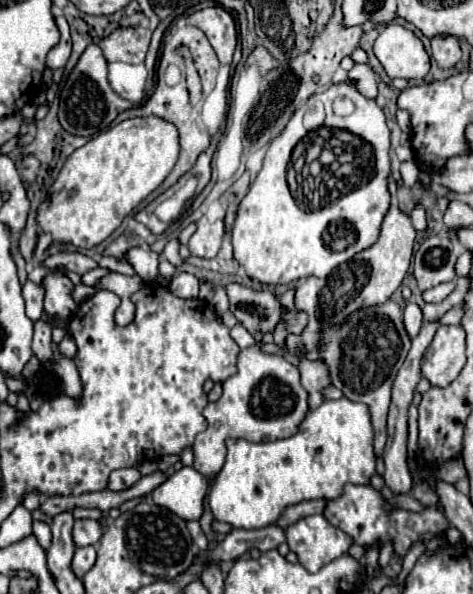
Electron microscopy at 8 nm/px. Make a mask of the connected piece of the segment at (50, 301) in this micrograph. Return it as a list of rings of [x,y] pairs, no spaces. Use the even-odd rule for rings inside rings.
[[[60,270],[54,274],[48,274],[40,286],[44,288],[44,312],[50,316],[62,316],[68,318],[76,310],[76,302],[72,300],[72,288],[74,284],[70,278]]]

